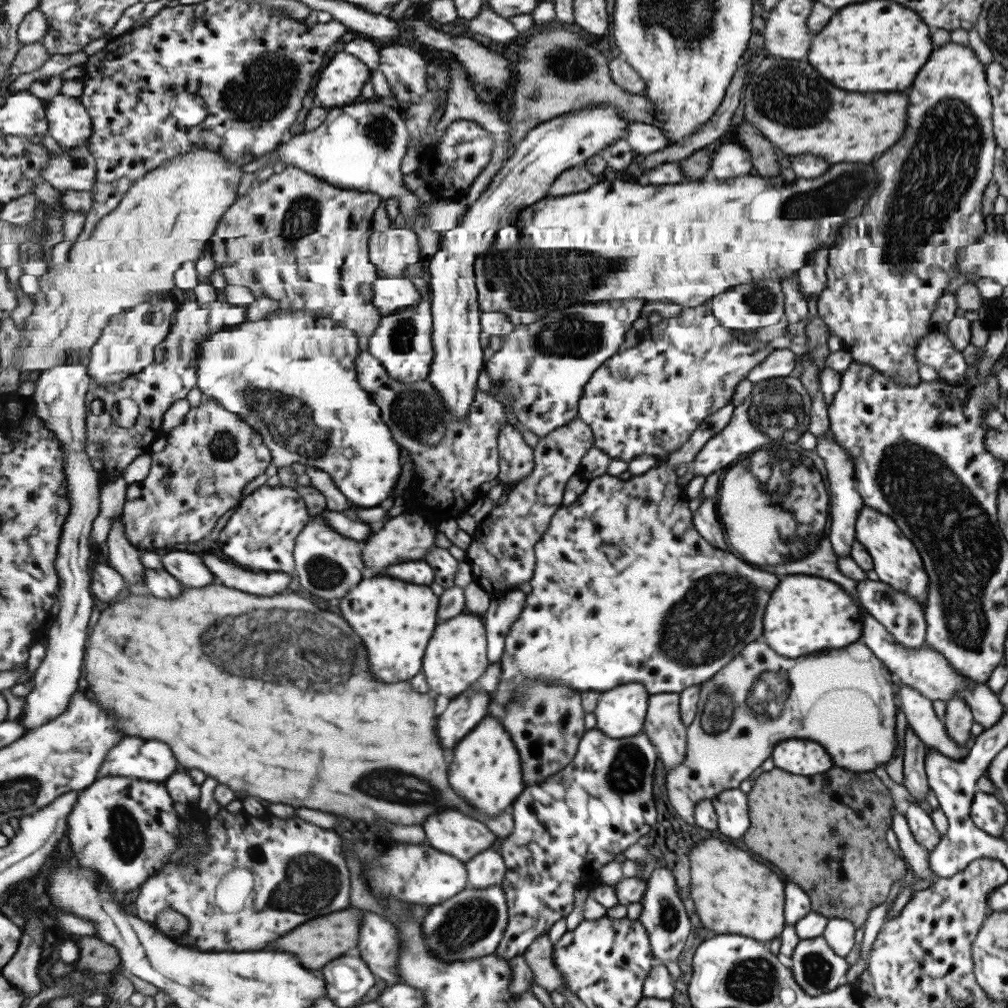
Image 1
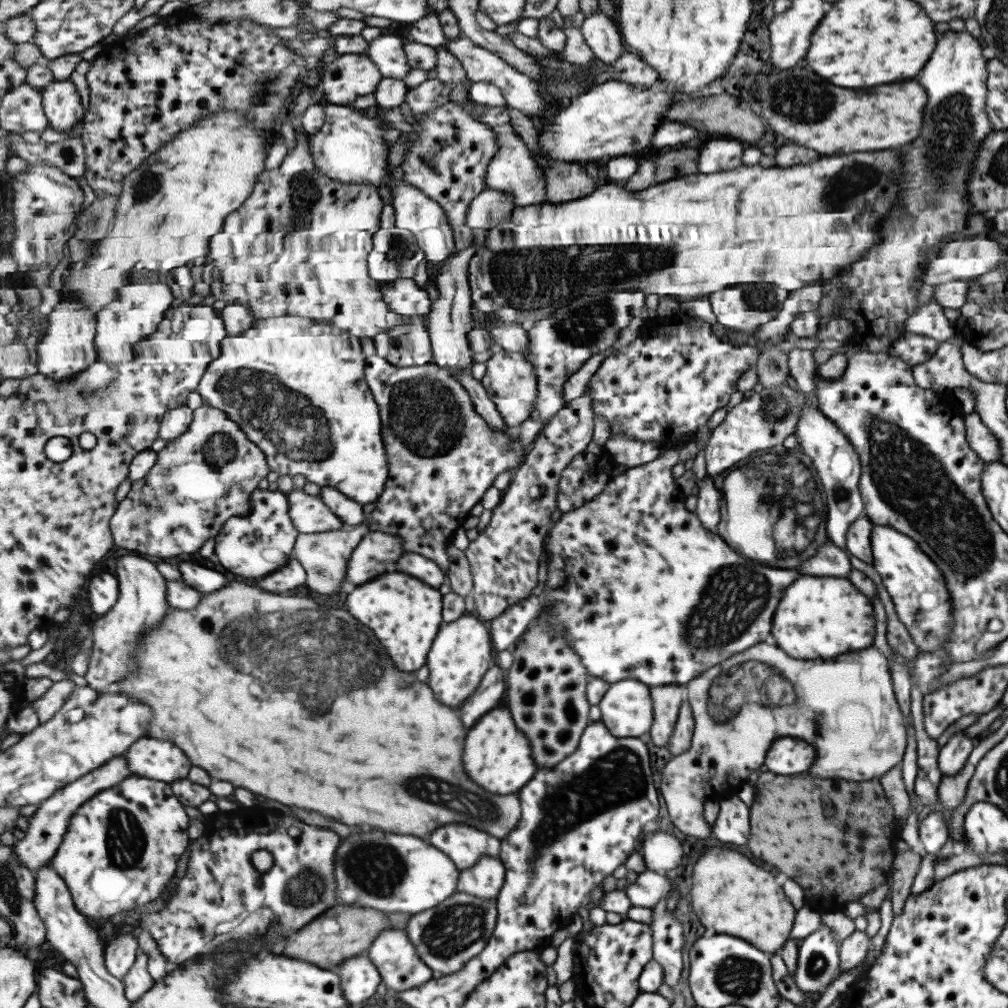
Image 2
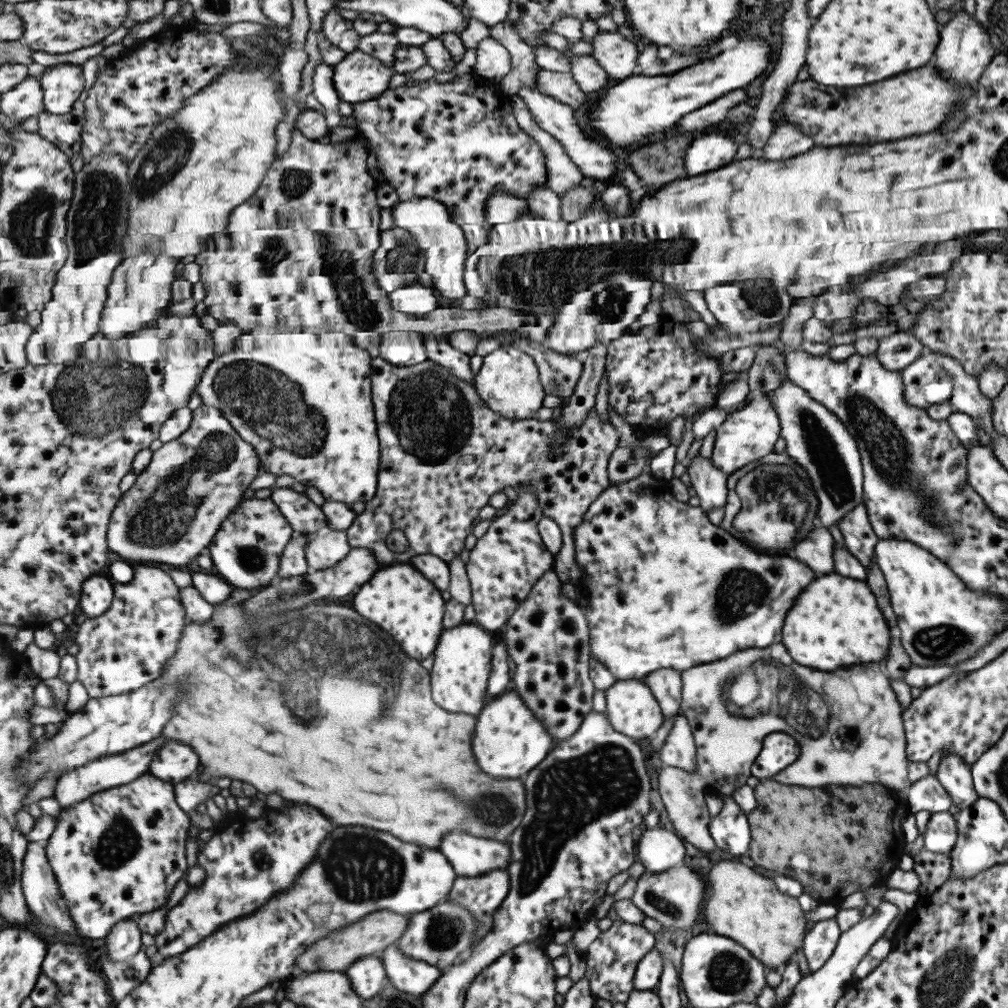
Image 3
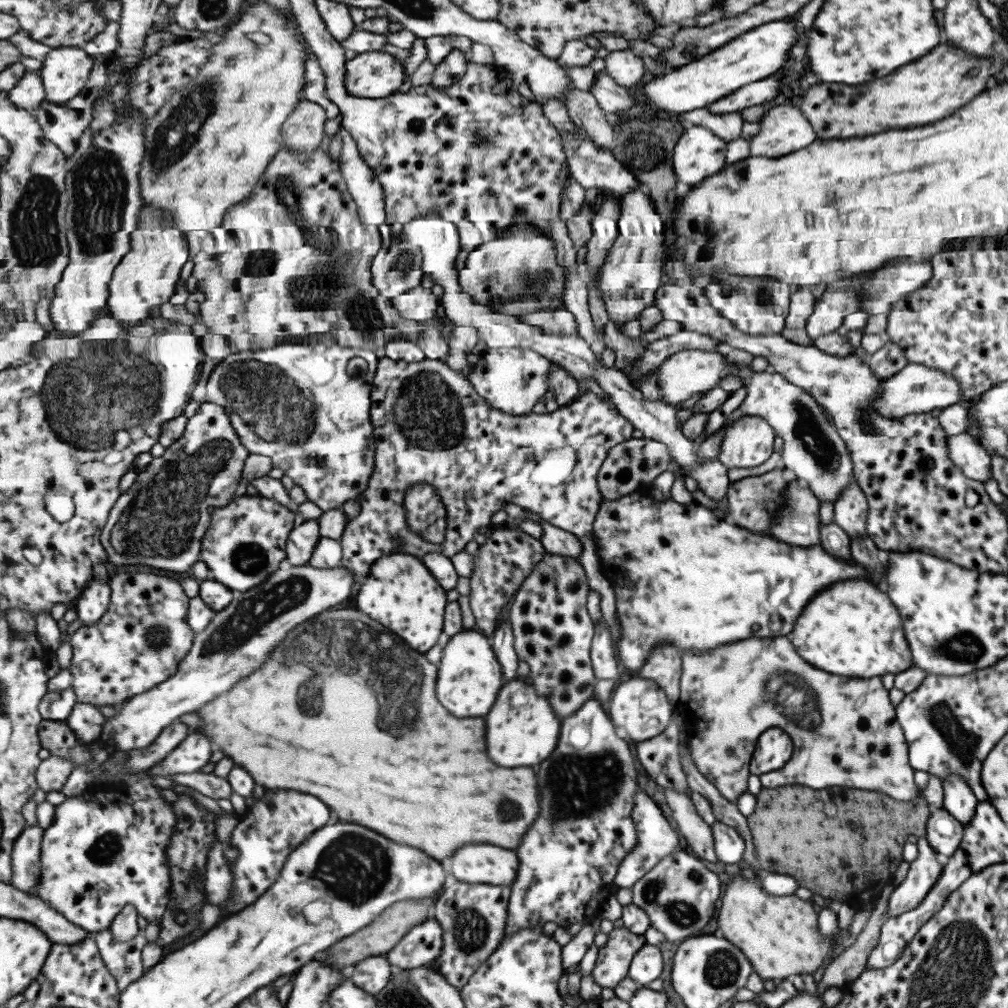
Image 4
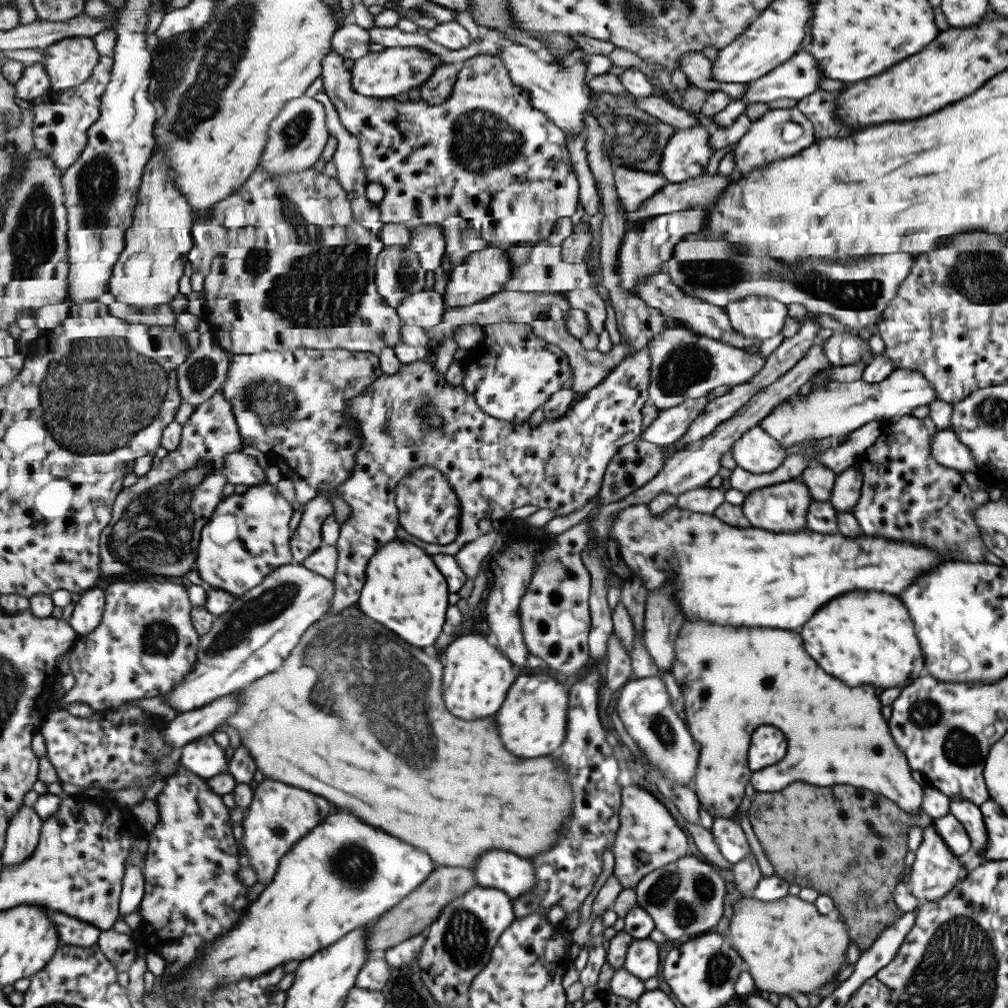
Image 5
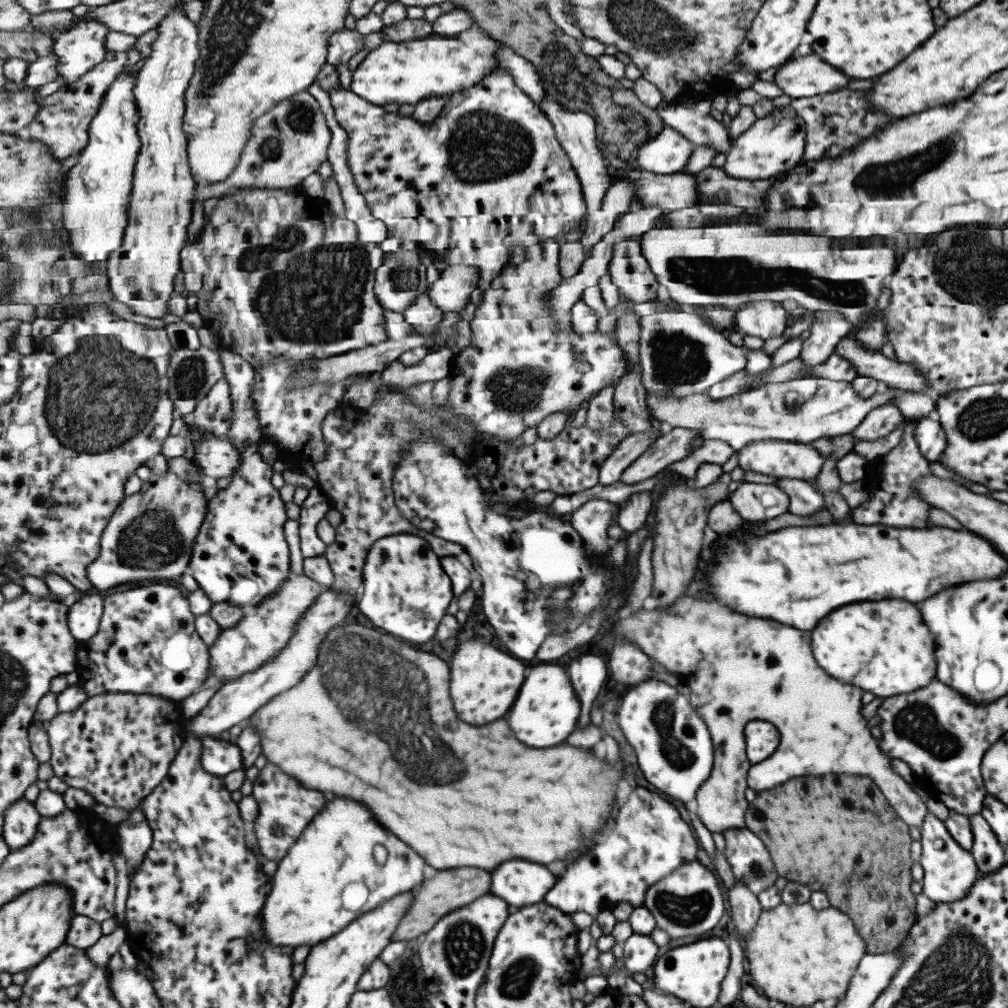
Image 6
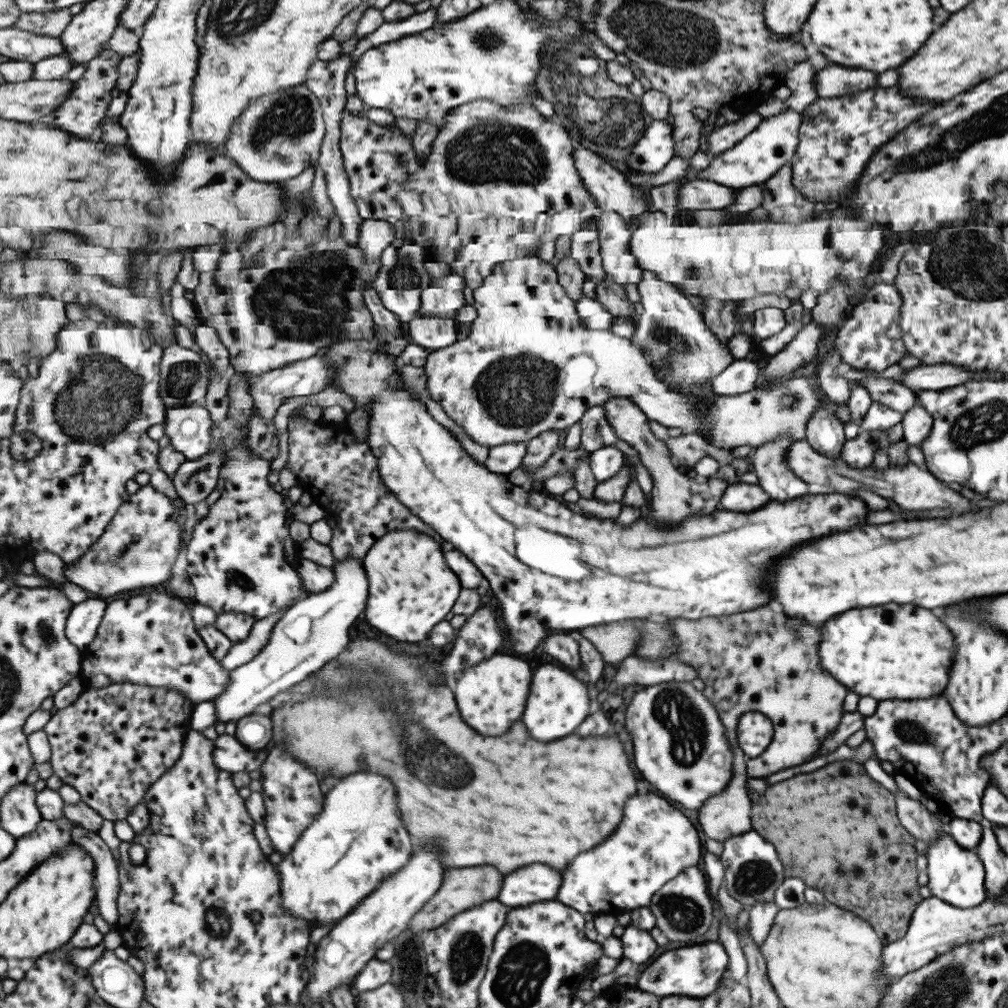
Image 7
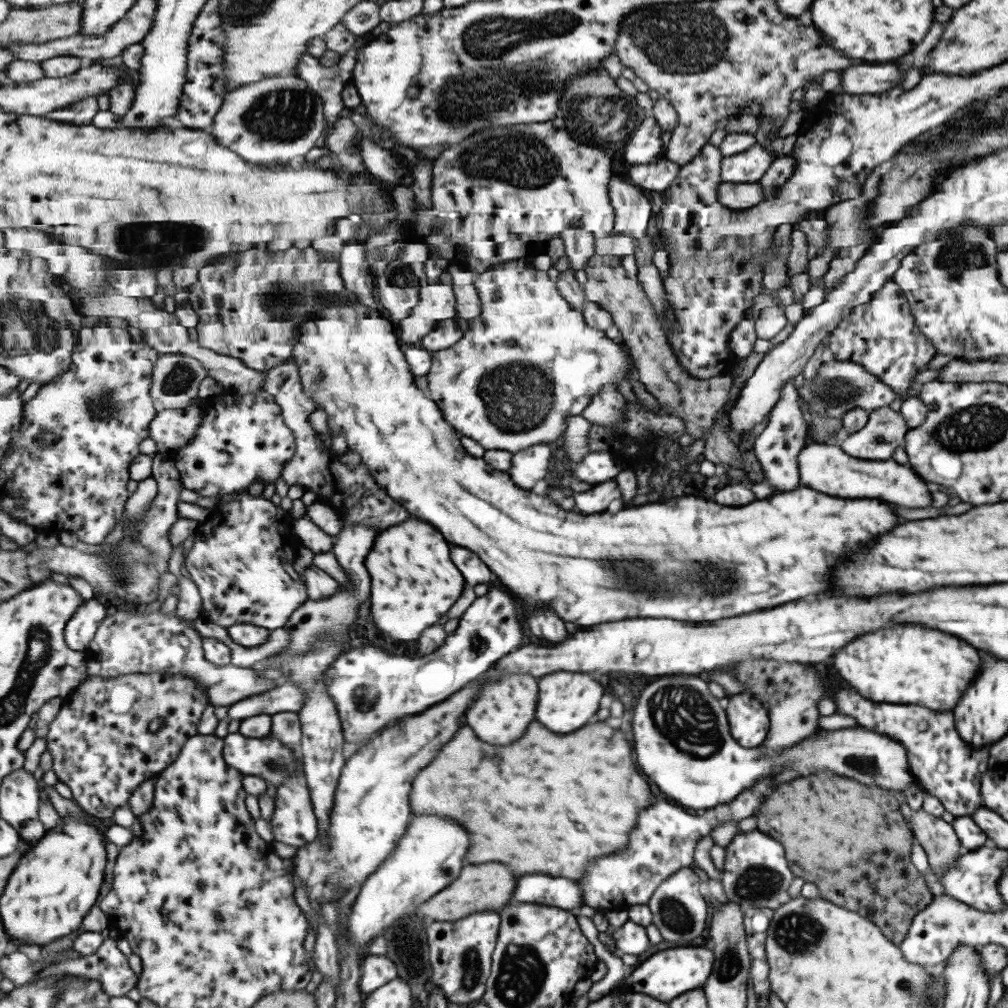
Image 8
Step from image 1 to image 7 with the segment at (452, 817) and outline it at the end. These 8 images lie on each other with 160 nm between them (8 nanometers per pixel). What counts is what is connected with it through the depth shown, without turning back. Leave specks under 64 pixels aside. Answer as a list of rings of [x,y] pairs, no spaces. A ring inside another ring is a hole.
[[[533,864],[507,876],[507,886],[503,886],[499,900],[511,908],[527,906],[533,902],[558,900],[563,881],[561,874],[551,866]]]

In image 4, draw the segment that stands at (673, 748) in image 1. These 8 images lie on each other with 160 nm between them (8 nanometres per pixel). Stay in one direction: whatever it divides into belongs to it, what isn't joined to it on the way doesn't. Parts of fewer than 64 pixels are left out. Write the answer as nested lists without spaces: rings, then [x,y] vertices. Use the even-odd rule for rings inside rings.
[[[665,644],[663,648],[651,651],[646,665],[640,670],[643,678],[658,682],[670,696],[672,705],[678,700],[681,685],[682,657],[678,648],[673,644]]]

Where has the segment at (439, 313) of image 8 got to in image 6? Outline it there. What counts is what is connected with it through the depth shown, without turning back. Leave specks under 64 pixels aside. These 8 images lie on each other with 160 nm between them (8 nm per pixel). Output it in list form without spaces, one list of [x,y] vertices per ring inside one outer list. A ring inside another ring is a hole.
[[[448,265],[428,290],[435,306],[443,312],[460,312],[471,304],[471,294],[479,288],[480,268]]]

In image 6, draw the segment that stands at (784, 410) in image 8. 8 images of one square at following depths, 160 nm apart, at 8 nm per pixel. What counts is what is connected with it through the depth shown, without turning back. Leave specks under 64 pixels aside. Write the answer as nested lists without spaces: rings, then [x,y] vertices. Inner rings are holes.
[[[776,477],[774,484],[787,495],[790,514],[807,517],[825,510],[823,497],[807,481]]]

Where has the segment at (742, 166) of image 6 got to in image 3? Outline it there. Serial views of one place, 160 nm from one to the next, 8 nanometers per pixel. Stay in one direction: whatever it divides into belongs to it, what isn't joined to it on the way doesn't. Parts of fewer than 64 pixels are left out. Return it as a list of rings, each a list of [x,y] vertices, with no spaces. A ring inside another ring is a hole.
[[[780,118],[761,150],[763,159],[775,161],[794,158],[810,150],[811,146],[813,146],[813,140],[809,136],[803,134],[799,127]]]

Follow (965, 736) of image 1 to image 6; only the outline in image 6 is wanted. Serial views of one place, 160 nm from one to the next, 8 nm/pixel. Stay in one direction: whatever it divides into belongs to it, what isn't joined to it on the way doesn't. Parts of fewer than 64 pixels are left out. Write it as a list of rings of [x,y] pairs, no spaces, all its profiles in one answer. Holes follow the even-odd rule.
[[[979,813],[968,815],[967,818],[972,830],[972,847],[969,851],[977,870],[982,874],[999,870],[1006,862],[1004,848],[995,833]]]

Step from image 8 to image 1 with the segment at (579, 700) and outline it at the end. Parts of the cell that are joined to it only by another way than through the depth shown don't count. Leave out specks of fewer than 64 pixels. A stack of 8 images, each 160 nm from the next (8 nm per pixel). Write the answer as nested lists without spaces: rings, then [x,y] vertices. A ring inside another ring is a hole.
[[[487,715],[455,748],[455,762],[451,764],[451,784],[455,786],[455,790],[459,790],[459,794],[463,794],[463,798],[467,798],[467,802],[471,802],[474,807],[488,815],[497,816],[511,809],[527,787],[523,776],[522,756],[519,754],[514,738],[504,723],[491,715]]]

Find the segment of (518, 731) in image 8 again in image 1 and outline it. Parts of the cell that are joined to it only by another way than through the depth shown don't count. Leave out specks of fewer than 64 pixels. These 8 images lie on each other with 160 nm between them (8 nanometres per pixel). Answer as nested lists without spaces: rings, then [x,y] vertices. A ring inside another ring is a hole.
[[[466,611],[450,618],[445,624],[439,624],[439,630],[435,632],[435,642],[431,642],[431,646],[427,648],[423,672],[427,674],[430,692],[443,694],[452,701],[473,688],[489,665],[486,623],[482,616]]]

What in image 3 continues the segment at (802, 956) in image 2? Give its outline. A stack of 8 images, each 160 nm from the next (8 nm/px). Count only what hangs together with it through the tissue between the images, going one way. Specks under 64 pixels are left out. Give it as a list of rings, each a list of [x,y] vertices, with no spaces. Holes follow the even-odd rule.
[[[833,917],[815,922],[804,934],[800,948],[806,958],[809,972],[816,971],[829,958],[840,934]]]

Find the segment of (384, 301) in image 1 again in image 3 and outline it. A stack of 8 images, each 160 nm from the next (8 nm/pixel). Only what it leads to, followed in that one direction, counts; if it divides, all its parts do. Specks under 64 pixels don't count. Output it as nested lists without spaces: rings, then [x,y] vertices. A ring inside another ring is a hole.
[[[417,284],[400,288],[390,293],[390,300],[396,311],[417,319],[425,318],[427,314],[441,306],[440,296],[433,285],[425,287]]]

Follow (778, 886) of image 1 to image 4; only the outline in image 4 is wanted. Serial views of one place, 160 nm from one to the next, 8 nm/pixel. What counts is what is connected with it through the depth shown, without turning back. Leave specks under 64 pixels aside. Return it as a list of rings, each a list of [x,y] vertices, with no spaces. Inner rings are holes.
[[[731,878],[722,896],[722,905],[719,906],[717,917],[717,928],[723,932],[723,938],[728,939],[743,953],[754,973],[763,981],[783,981],[788,976],[795,974],[810,974],[821,966],[831,944],[840,940],[835,935],[832,940],[822,937],[818,931],[816,922],[817,914],[813,911],[810,900],[799,899],[796,895],[771,896],[757,884],[741,878]]]

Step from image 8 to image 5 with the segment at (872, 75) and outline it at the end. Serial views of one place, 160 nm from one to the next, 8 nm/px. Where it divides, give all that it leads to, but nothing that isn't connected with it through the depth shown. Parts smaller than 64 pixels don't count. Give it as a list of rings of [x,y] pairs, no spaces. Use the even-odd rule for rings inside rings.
[[[797,52],[787,62],[775,66],[761,78],[744,86],[744,94],[737,100],[746,104],[770,104],[779,98],[796,102],[812,94],[821,80],[821,70],[808,52]]]

